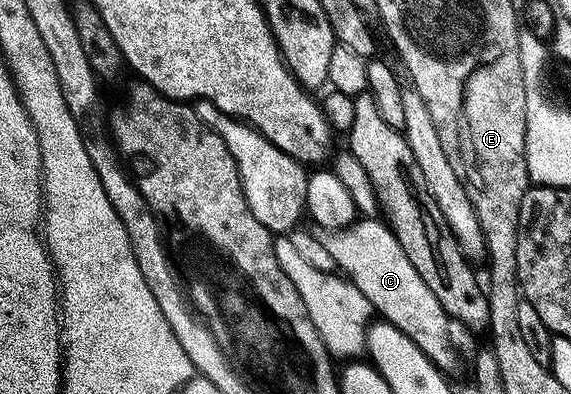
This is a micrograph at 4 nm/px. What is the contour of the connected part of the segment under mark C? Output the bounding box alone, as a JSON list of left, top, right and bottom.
[331,218,459,375]

